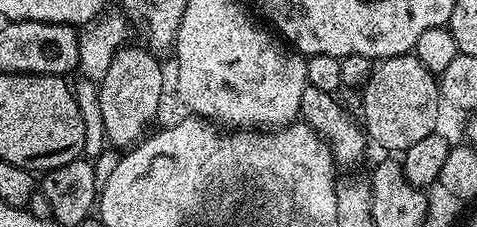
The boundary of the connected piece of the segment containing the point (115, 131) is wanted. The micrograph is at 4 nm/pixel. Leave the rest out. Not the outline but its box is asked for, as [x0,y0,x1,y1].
[97,46,159,150]

